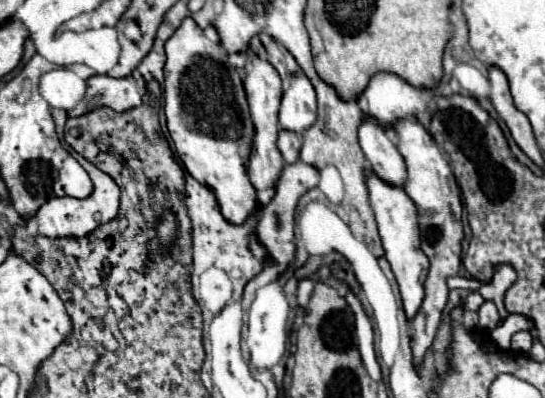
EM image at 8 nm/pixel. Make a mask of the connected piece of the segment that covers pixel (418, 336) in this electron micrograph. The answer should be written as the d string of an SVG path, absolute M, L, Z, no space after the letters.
M398 119L398 123L392 125L396 137L398 137L398 151L402 153L408 177L402 185L408 197L414 201L418 209L418 225L420 225L420 247L430 259L430 273L426 279L426 297L422 301L422 307L418 309L418 315L412 323L412 351L414 351L414 363L418 365L426 353L426 349L432 345L434 333L438 329L442 309L448 301L448 285L446 279L458 275L462 265L462 199L460 189L456 185L454 173L450 169L450 163L446 161L446 155L440 151L440 147L434 143L432 135L422 127L416 119Z

